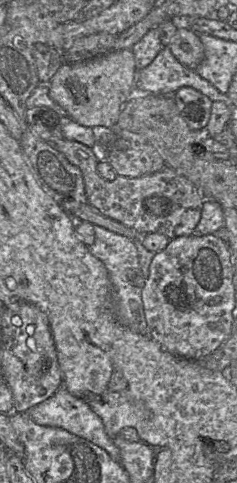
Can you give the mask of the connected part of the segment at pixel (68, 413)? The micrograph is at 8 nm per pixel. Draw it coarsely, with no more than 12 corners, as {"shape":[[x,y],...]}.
{"shape":[[63,386],[25,411],[37,424],[62,428],[120,461],[101,418]]}

